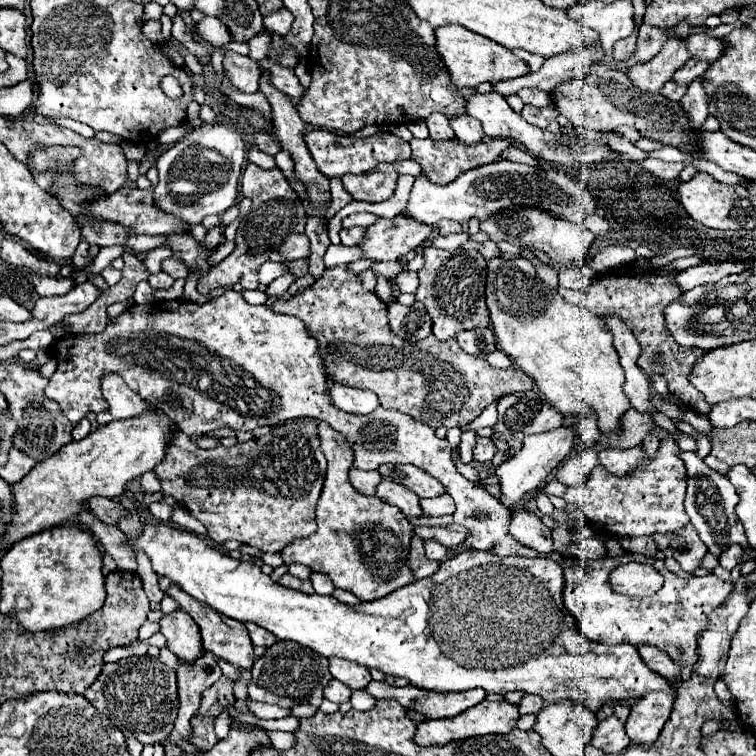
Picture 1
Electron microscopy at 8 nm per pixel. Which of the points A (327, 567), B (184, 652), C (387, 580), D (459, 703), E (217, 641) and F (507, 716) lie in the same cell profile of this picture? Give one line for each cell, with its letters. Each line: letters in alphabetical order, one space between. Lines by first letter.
A C
B
D
E
F

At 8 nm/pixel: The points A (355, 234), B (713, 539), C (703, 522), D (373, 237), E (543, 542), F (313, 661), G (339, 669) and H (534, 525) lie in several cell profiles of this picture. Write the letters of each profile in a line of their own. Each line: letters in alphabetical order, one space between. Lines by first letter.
A
B C
D
E H
F
G

